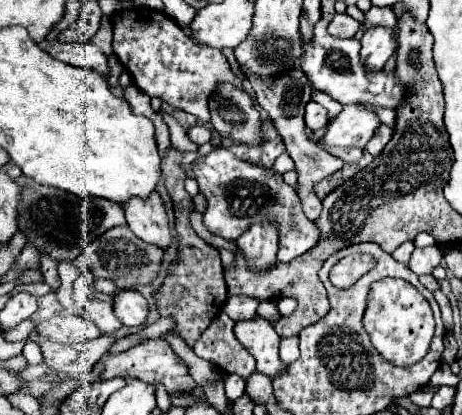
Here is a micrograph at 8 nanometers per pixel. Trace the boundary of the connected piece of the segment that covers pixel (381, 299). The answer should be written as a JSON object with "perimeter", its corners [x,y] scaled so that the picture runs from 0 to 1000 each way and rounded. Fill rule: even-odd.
{"perimeter":[[[827,672],[801,692],[792,720],[788,793],[801,802],[810,836],[835,870],[861,884],[883,884],[926,851],[939,812],[939,764],[926,725],[883,677]]]}

